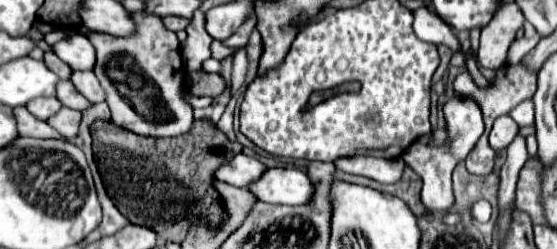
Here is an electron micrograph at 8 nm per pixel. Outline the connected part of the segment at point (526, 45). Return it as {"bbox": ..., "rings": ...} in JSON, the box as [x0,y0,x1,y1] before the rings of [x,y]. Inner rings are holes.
{"bbox":[507,22,541,65],"rings":[[[525,22],[525,34],[523,34],[520,39],[513,40],[513,44],[509,46],[507,63],[510,65],[519,63],[527,52],[531,52],[531,50],[537,46],[539,38],[541,38],[541,36],[537,34],[537,30],[535,30],[529,22]]]}

